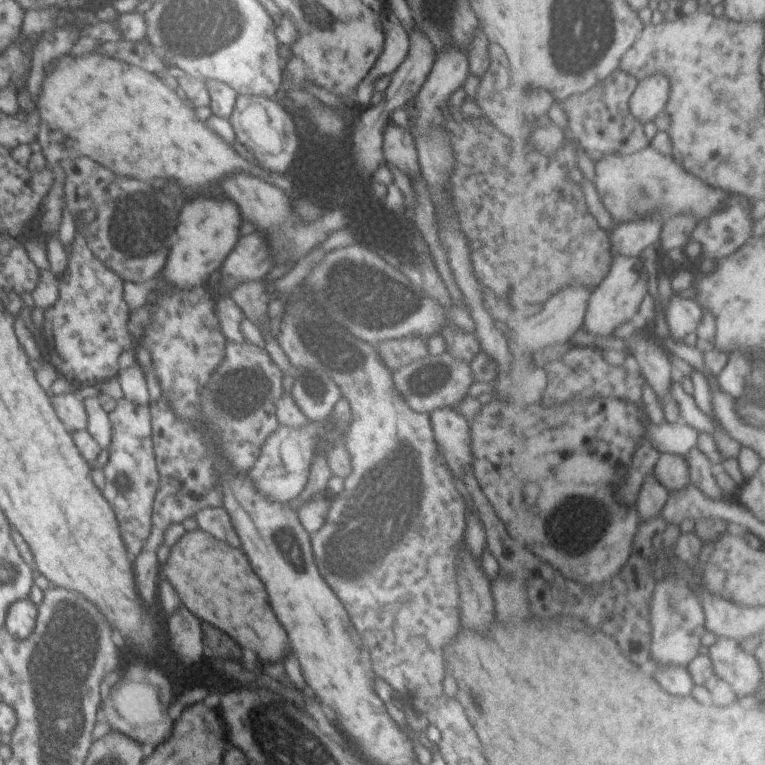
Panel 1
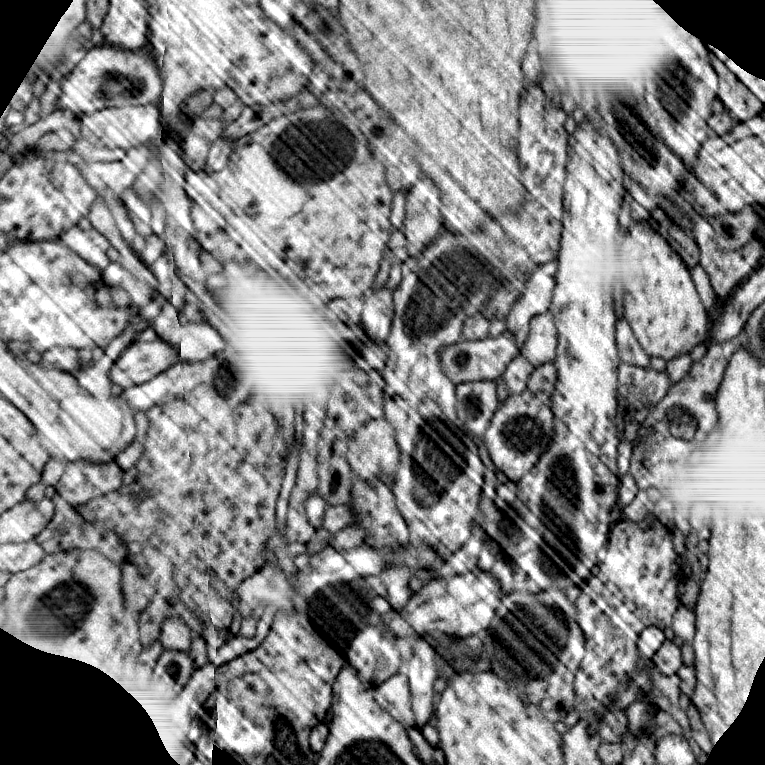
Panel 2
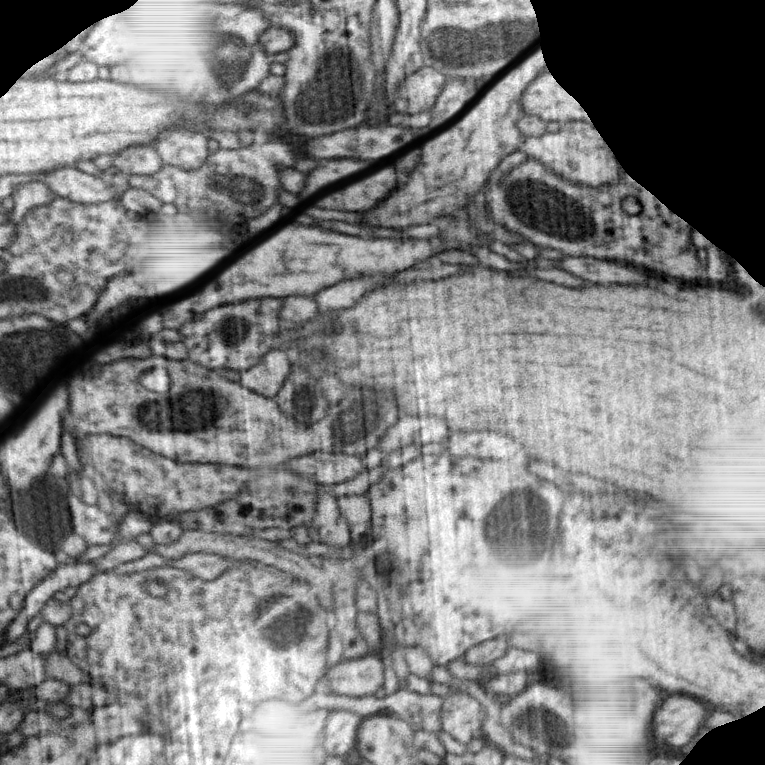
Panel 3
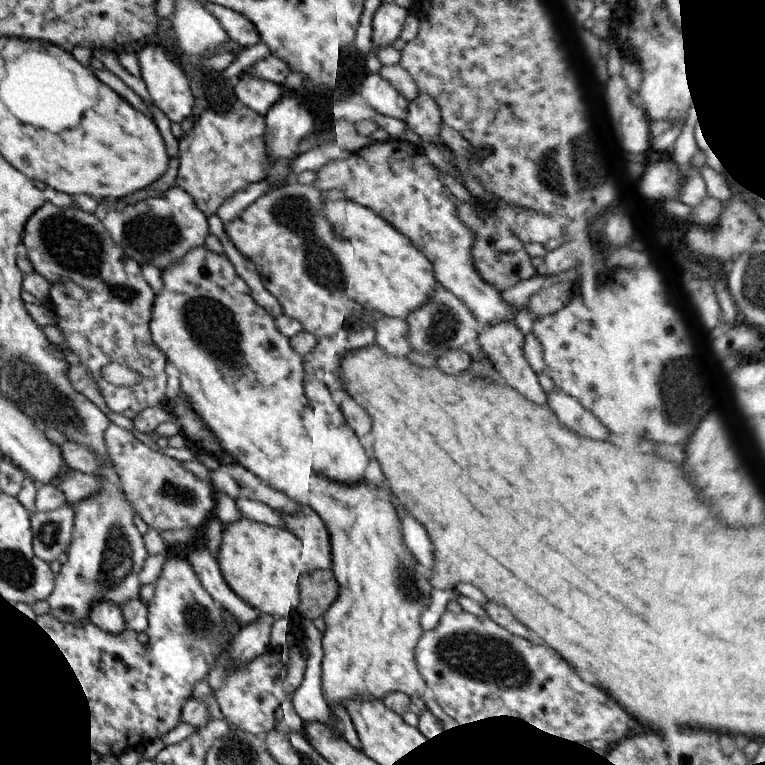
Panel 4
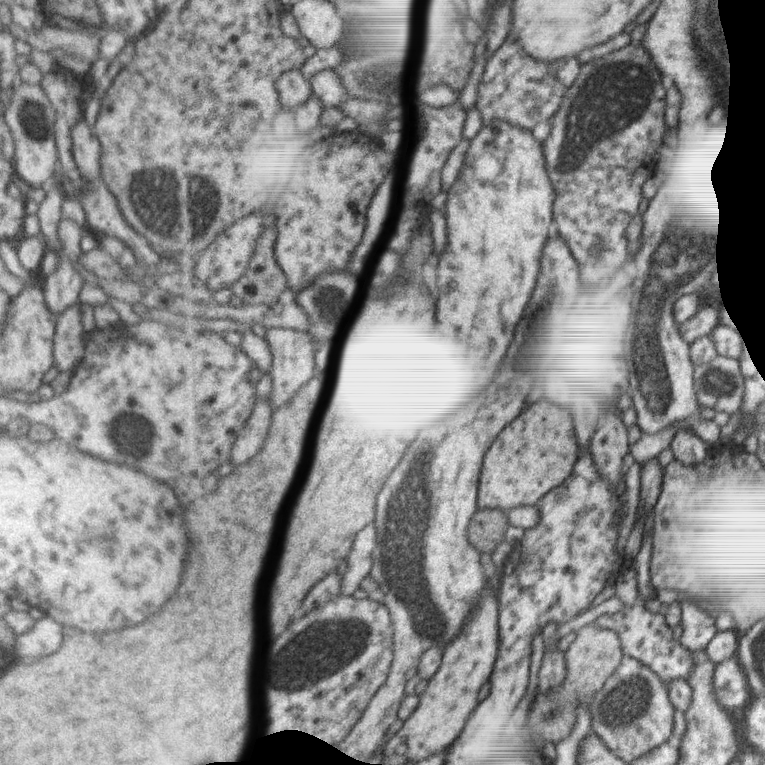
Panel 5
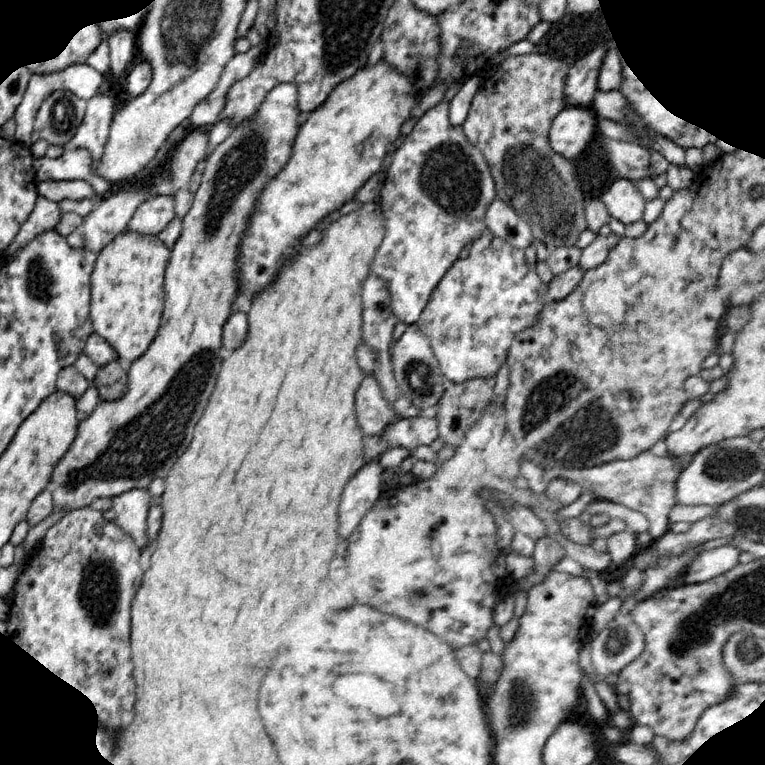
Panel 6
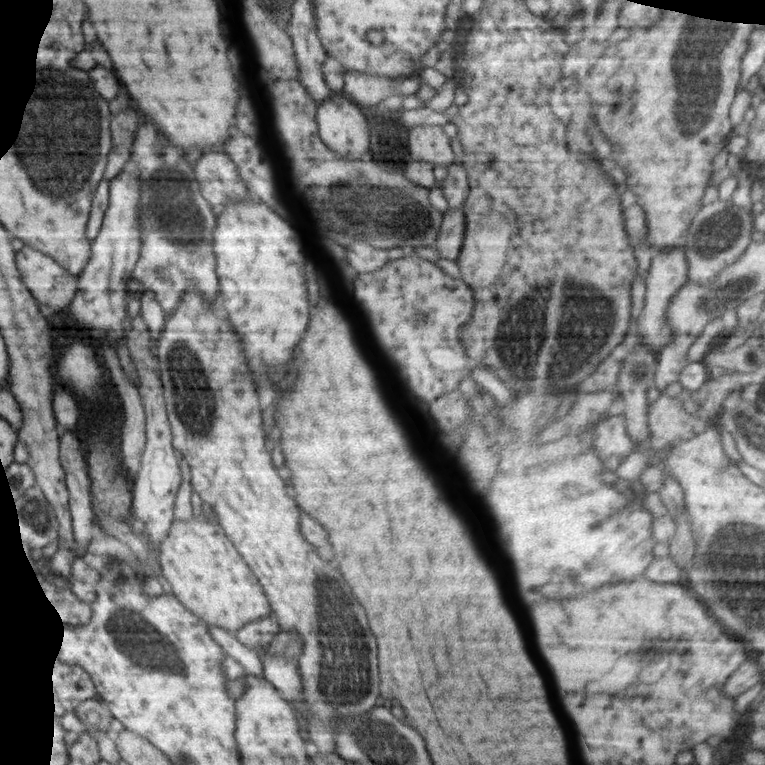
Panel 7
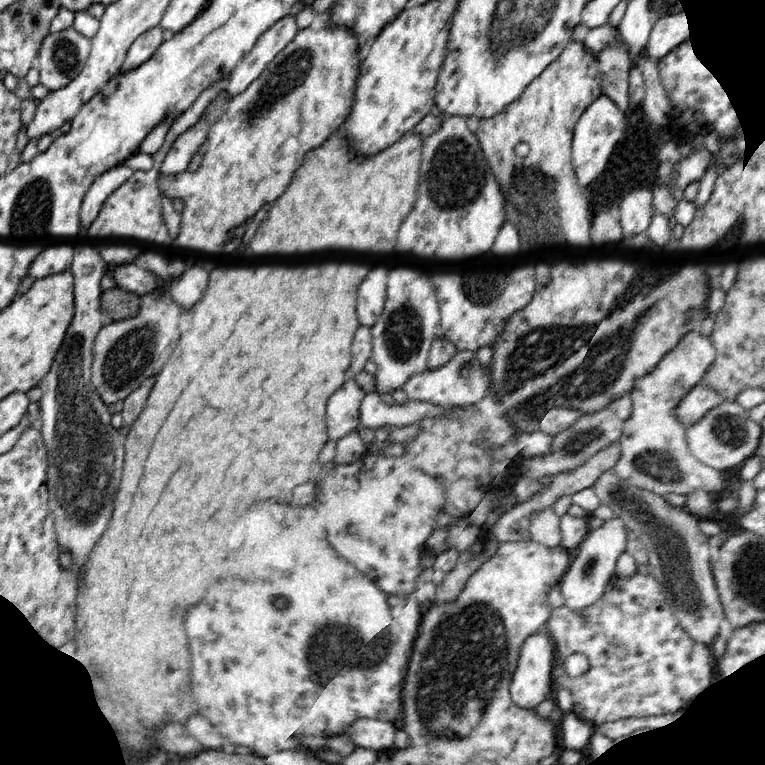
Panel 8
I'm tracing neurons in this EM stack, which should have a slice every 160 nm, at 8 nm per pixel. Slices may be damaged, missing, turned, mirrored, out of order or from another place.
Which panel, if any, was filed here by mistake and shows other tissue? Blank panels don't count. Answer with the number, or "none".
none

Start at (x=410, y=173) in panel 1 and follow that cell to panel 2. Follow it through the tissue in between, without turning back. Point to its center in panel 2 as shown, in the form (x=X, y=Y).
(x=270, y=584)

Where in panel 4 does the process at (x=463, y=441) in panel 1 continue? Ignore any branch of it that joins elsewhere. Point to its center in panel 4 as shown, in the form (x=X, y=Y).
(x=393, y=177)

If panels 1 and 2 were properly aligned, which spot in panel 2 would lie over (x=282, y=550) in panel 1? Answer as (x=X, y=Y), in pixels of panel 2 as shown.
(x=583, y=282)

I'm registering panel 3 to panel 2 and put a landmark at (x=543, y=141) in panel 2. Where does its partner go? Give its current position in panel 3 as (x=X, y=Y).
(x=518, y=293)

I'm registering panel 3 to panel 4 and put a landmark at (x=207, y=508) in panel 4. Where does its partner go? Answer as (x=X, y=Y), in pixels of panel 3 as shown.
(x=249, y=194)

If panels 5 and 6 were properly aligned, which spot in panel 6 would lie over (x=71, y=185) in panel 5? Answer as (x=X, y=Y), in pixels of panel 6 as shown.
(x=641, y=490)

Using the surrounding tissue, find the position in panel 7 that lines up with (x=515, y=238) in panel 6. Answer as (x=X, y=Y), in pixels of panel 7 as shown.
(x=378, y=260)

